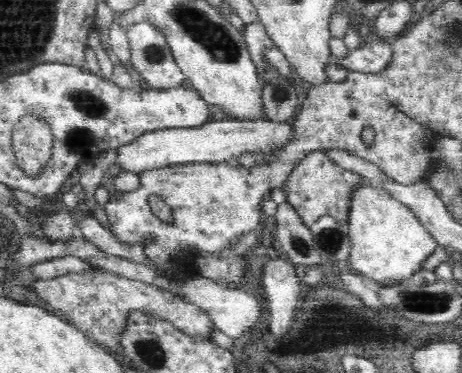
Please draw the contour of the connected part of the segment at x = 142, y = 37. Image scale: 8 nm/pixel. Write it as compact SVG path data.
M150 21L134 23L127 29L128 42L130 45L130 64L132 69L138 70L146 80L147 87L154 90L176 89L182 87L186 76L176 63L171 47L163 30Z

